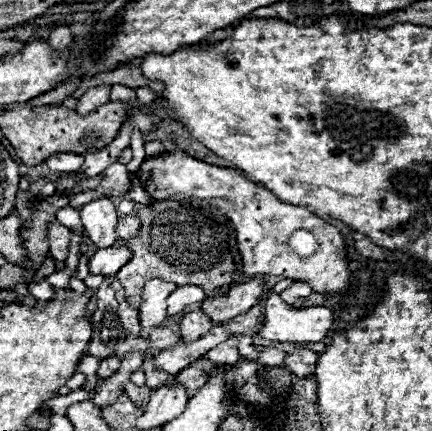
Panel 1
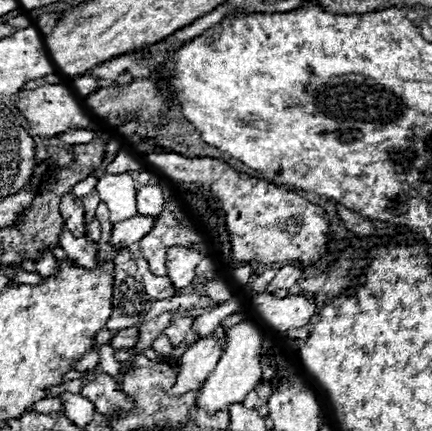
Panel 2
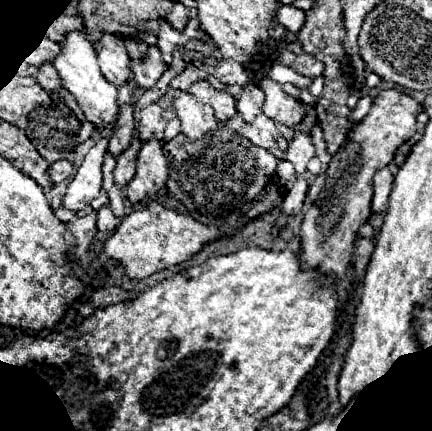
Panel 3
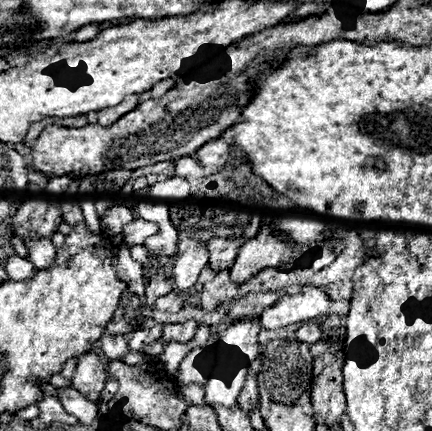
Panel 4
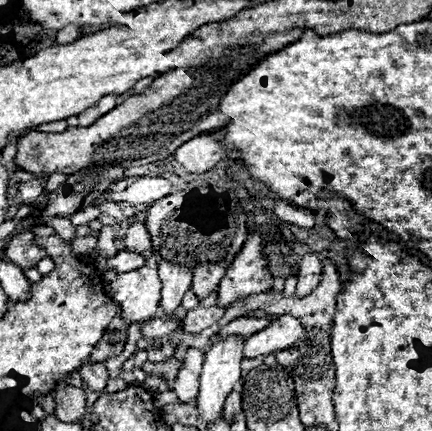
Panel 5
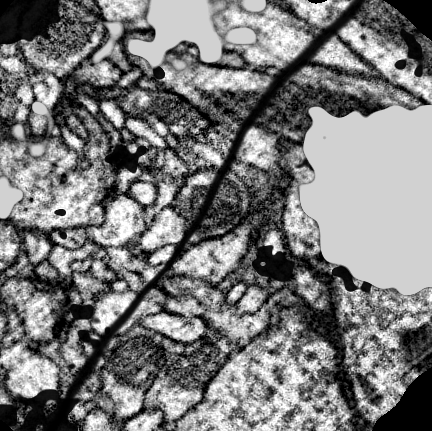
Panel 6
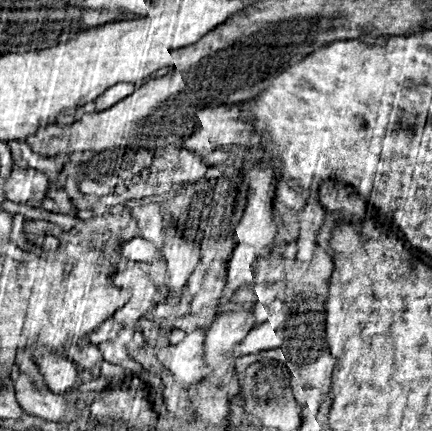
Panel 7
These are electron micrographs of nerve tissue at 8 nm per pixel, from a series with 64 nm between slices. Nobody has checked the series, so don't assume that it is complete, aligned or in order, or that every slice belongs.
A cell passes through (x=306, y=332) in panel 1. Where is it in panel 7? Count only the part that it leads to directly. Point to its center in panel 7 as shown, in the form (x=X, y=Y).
(x=267, y=334)

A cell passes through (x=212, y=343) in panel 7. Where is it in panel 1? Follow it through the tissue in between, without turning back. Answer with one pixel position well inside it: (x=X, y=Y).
(x=205, y=413)

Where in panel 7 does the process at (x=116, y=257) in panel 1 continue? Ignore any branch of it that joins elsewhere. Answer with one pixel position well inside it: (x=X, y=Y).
(x=142, y=250)

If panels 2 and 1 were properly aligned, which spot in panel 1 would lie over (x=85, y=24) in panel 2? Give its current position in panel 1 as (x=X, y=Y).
(x=103, y=32)

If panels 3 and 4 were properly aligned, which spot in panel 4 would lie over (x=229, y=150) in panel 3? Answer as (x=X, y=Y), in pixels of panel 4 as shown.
(x=187, y=221)

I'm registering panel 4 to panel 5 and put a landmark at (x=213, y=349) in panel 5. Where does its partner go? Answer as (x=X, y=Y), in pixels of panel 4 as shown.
(x=229, y=321)

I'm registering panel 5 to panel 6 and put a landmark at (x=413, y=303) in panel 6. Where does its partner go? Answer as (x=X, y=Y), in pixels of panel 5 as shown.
(x=412, y=149)

